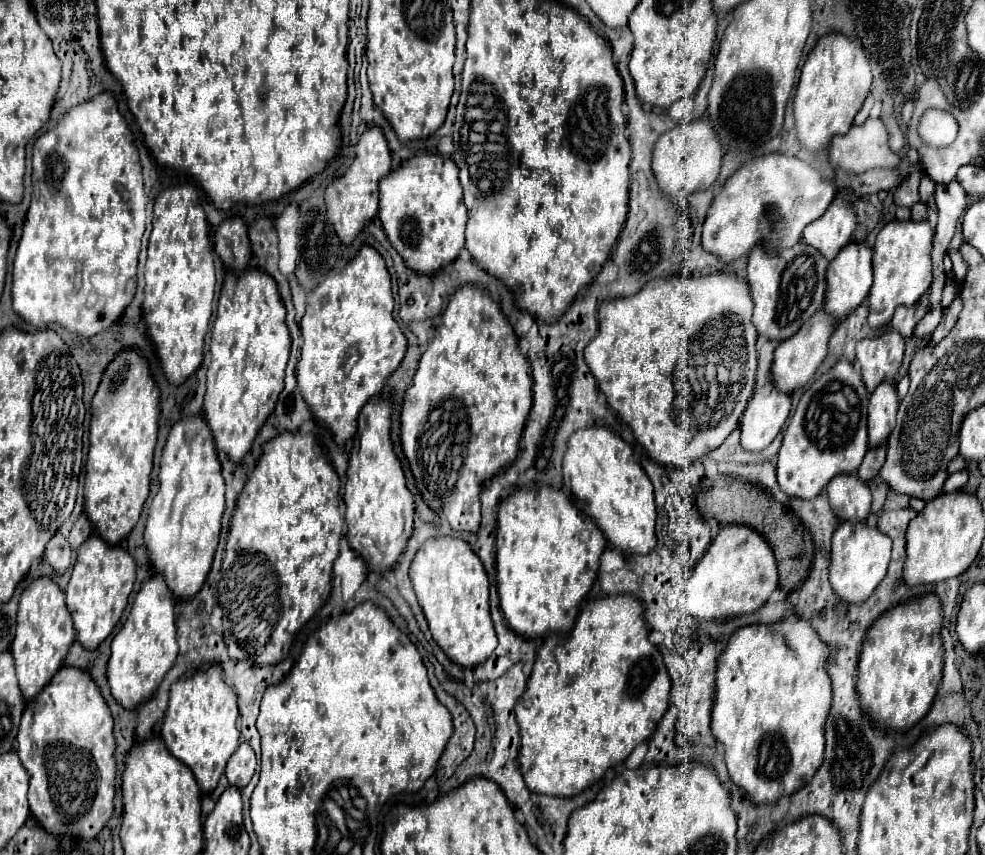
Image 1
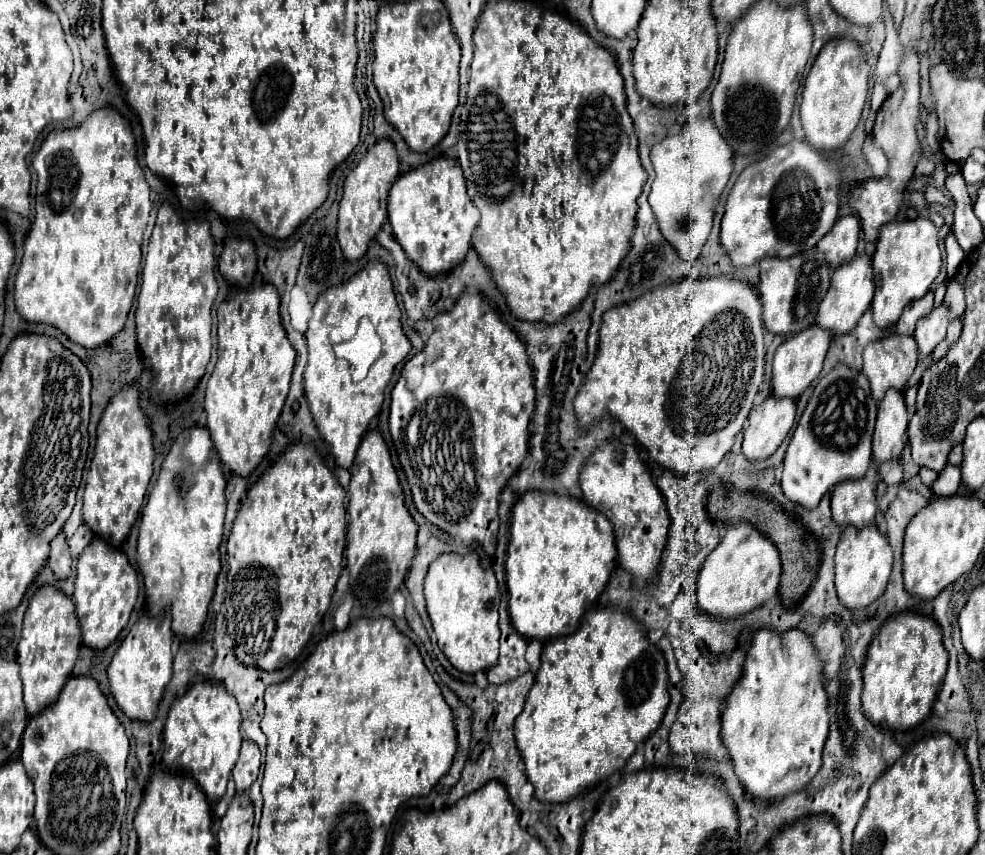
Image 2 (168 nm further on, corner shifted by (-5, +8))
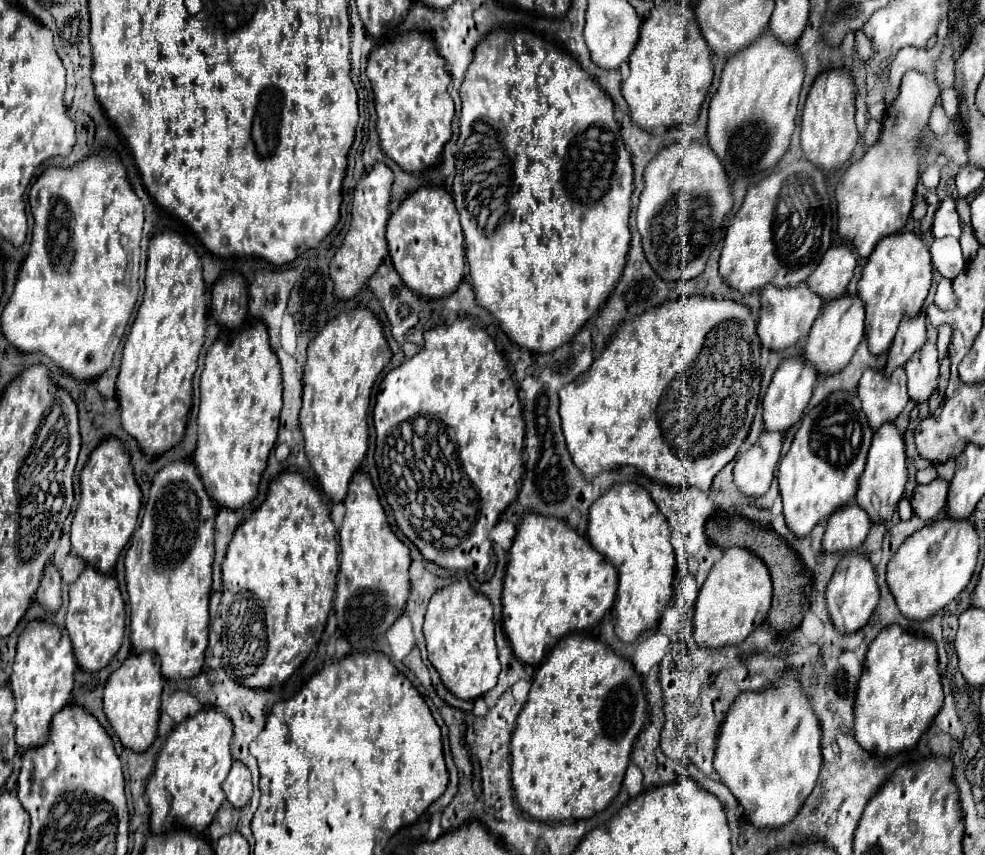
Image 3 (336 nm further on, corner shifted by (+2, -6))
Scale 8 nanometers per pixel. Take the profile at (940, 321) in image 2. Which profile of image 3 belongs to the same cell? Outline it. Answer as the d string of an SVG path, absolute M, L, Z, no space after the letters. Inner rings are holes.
M926 343L904 367L908 375L908 395L914 401L928 401L930 395L938 389L940 365L936 343Z

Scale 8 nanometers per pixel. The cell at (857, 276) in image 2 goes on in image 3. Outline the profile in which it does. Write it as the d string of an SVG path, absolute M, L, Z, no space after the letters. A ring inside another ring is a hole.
M844 295L842 299L824 303L808 335L808 343L804 347L804 359L812 363L820 375L840 373L850 363L862 339L864 339L864 305L858 301L858 297Z

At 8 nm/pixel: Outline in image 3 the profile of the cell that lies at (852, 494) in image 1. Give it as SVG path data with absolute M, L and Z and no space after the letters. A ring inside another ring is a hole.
M848 503L842 509L834 511L826 523L826 533L822 539L822 551L824 553L840 553L840 551L852 551L858 549L868 531L870 531L870 519L864 515L864 509L856 503Z

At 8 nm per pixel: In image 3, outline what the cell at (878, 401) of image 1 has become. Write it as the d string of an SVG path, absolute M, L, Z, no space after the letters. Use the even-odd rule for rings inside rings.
M884 423L874 433L868 461L866 461L866 467L858 479L858 493L856 493L858 505L862 509L866 509L872 523L886 523L892 519L892 515L898 507L898 501L904 495L906 481L908 481L908 465L906 465L904 441L902 441L894 423Z

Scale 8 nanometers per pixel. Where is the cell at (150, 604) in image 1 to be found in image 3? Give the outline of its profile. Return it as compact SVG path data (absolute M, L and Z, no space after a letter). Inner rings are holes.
M156 653L130 655L124 665L114 671L104 689L104 713L120 743L132 751L146 751L156 739L160 719L160 697L164 679Z

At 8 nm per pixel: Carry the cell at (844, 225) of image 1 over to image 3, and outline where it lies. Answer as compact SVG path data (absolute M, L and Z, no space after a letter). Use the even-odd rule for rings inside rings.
M850 245L830 247L824 253L824 259L816 271L808 277L810 291L822 295L824 301L840 299L846 293L846 287L856 269L856 255Z

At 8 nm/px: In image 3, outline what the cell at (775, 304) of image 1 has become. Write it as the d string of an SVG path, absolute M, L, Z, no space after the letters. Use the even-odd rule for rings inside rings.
M798 283L794 287L764 287L764 291L760 291L760 303L762 309L758 317L758 337L762 341L762 347L770 351L782 351L796 345L808 335L824 301L814 295L806 283Z

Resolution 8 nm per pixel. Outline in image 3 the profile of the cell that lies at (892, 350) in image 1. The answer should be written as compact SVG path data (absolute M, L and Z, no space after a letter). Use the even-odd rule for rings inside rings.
M896 369L892 377L884 377L882 371L864 371L858 385L858 397L862 399L862 409L874 431L884 423L894 423L910 401L904 369Z

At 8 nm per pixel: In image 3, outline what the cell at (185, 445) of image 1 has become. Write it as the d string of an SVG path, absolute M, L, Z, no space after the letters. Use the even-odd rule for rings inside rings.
M174 461L168 463L164 469L160 469L152 481L150 487L150 499L146 503L146 511L142 517L140 527L136 529L134 537L132 537L132 545L126 553L124 565L126 565L126 591L128 591L128 599L130 599L130 641L132 641L132 649L134 653L144 653L144 651L156 651L162 663L162 675L164 679L170 681L180 681L180 679L190 679L196 677L202 671L204 665L204 651L208 645L208 605L210 605L210 587L212 587L212 561L214 561L214 519L216 519L216 511L218 507L212 503L212 499L208 497L196 467L192 461Z

